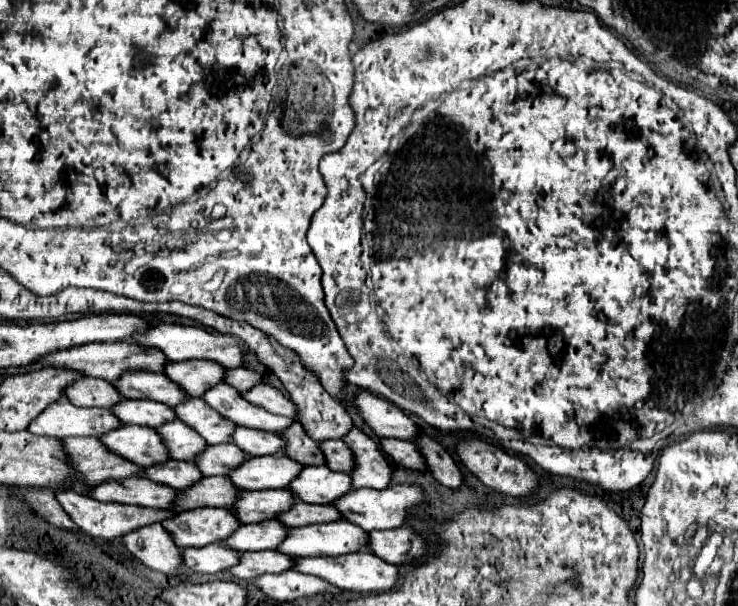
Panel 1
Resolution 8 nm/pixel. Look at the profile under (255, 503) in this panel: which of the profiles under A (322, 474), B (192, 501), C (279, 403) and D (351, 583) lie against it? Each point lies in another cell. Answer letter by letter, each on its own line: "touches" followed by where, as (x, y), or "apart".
A: touches (292, 493)
B: touches (236, 499)
C: apart
D: apart

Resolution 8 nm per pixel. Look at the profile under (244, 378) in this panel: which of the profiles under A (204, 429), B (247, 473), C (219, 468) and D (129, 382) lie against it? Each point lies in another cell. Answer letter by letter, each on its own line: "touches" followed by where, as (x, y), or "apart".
A: apart
B: apart
C: apart
D: apart

